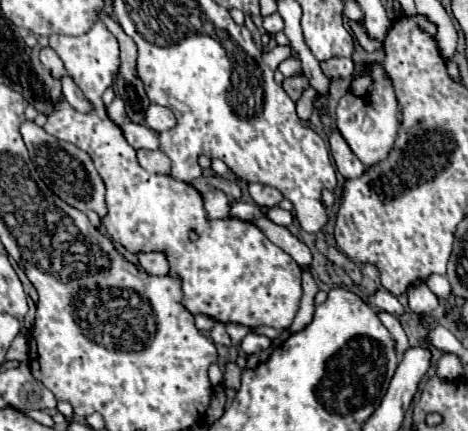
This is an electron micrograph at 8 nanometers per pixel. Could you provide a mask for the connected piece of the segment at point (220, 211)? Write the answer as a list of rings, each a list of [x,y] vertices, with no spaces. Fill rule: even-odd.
[[[217,189],[209,191],[203,197],[203,203],[205,203],[207,219],[223,219],[229,213],[229,197]]]

